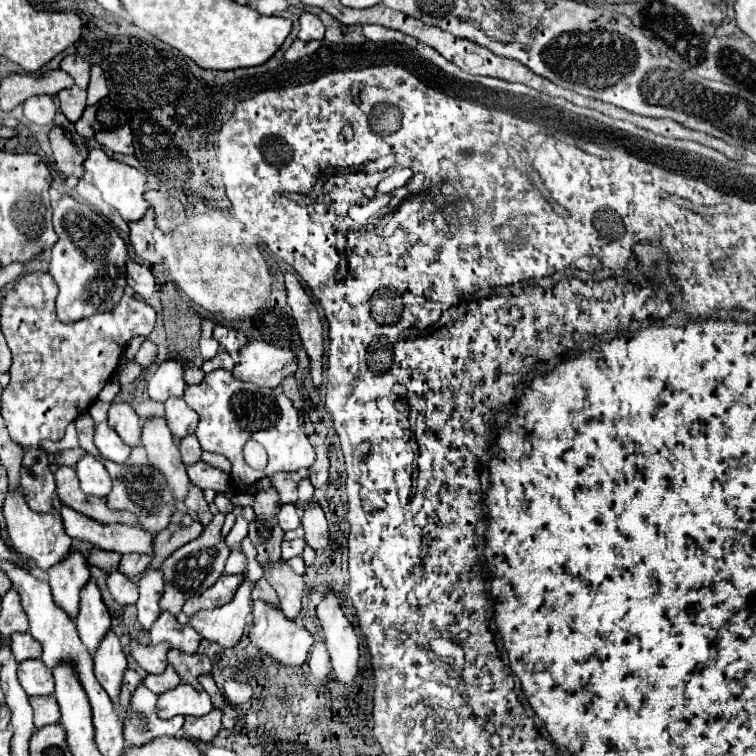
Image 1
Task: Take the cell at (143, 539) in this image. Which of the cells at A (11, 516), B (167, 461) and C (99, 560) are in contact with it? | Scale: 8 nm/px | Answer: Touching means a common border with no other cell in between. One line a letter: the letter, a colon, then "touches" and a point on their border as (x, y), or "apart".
A: touches (64, 526)
B: apart
C: touches (108, 550)

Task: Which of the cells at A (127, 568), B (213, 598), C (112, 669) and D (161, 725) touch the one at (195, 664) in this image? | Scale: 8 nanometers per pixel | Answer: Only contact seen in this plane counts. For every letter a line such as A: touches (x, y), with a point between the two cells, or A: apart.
A: apart
B: apart
C: apart
D: apart

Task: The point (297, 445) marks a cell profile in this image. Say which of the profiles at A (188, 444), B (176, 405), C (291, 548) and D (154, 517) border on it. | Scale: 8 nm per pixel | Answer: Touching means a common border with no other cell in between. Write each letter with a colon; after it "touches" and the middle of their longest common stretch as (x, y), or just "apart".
A: touches (198, 441)
B: touches (195, 412)
C: apart
D: apart

